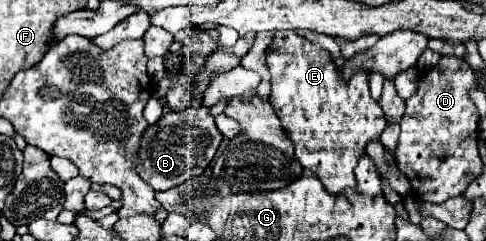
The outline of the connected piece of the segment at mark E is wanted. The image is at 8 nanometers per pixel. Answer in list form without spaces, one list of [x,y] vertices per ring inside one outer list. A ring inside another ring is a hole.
[[[278,32],[278,34],[274,34],[270,46],[274,48],[266,56],[270,74],[272,74],[270,104],[274,106],[274,112],[280,118],[282,128],[286,130],[288,138],[294,144],[294,154],[298,158],[298,162],[306,170],[312,170],[320,178],[324,188],[332,190],[332,194],[342,192],[346,188],[354,188],[356,186],[354,168],[358,164],[360,154],[364,152],[364,146],[370,140],[380,138],[380,134],[386,126],[386,118],[384,118],[380,104],[370,96],[366,70],[360,70],[350,80],[344,80],[342,70],[334,64],[330,52],[322,50],[322,48],[314,48],[314,44],[300,34]]]

